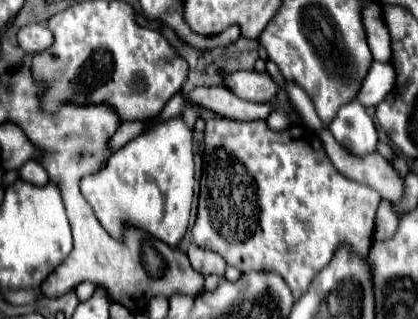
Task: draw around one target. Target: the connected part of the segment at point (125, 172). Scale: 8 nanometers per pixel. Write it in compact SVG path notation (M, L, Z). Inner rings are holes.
M171 117L159 125L147 129L143 135L129 141L115 151L105 169L89 175L81 181L81 191L91 203L101 225L121 237L125 221L145 229L149 235L177 247L189 227L191 203L193 203L193 137L191 127L183 117Z

